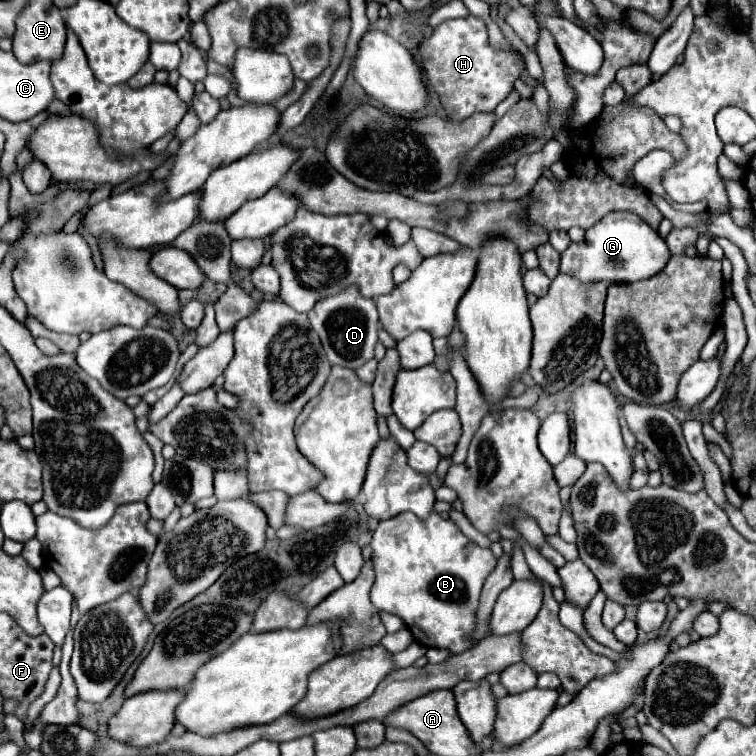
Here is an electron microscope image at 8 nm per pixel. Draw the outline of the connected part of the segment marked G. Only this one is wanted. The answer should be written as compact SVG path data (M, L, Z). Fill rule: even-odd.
M611 212L607 214L601 222L597 222L593 228L585 232L585 242L581 244L571 244L563 254L561 254L561 272L577 276L581 282L637 282L655 276L671 258L667 244L659 236L657 230L653 230L647 222L643 222L637 214L631 212Z

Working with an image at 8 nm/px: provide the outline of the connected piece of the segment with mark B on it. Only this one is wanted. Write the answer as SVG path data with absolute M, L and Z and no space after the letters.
M433 512L427 520L417 518L415 514L397 514L397 518L389 518L379 522L371 540L373 548L373 570L375 584L371 588L371 600L379 610L399 616L407 630L413 634L415 642L427 648L449 648L453 654L465 652L471 648L467 636L475 628L475 610L479 602L479 594L485 578L493 572L497 558L491 550L477 546L471 542L453 520L443 520L437 512Z

